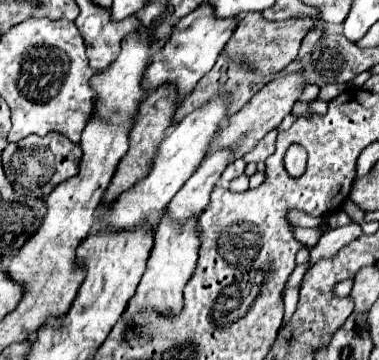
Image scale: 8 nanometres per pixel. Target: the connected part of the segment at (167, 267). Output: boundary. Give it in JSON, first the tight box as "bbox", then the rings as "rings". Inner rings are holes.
{"bbox":[126,217,200,319],"rings":[[[164,217],[164,221],[160,223],[160,229],[154,235],[154,249],[150,253],[146,273],[138,285],[136,295],[128,303],[128,309],[126,309],[128,319],[140,309],[160,309],[160,311],[172,311],[172,313],[178,313],[182,309],[182,289],[192,277],[194,265],[198,261],[200,243],[196,237],[196,221],[198,219],[192,219],[188,221],[188,225],[184,225],[184,229],[176,229],[176,225],[172,225],[172,221]]]}

